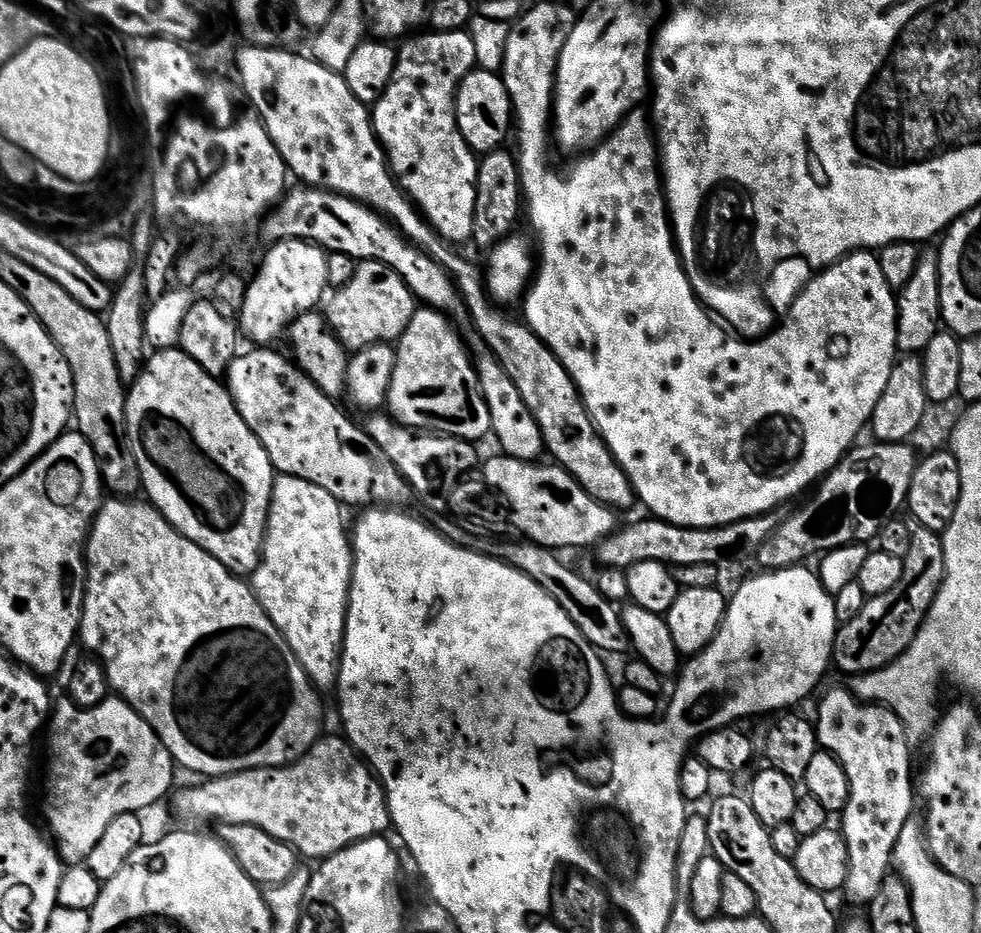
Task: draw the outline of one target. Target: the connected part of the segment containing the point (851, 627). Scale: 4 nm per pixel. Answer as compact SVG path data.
M909 519L908 525L910 526L910 554L906 554L904 559L902 582L898 582L898 586L894 586L894 590L889 590L887 594L868 598L856 618L839 625L836 641L832 647L832 659L835 667L840 667L844 672L852 672L851 674L873 672L884 668L900 657L910 646L910 642L914 642L938 590L942 586L946 558L944 557L944 542L941 533L926 530L926 526L922 526L914 519Z

